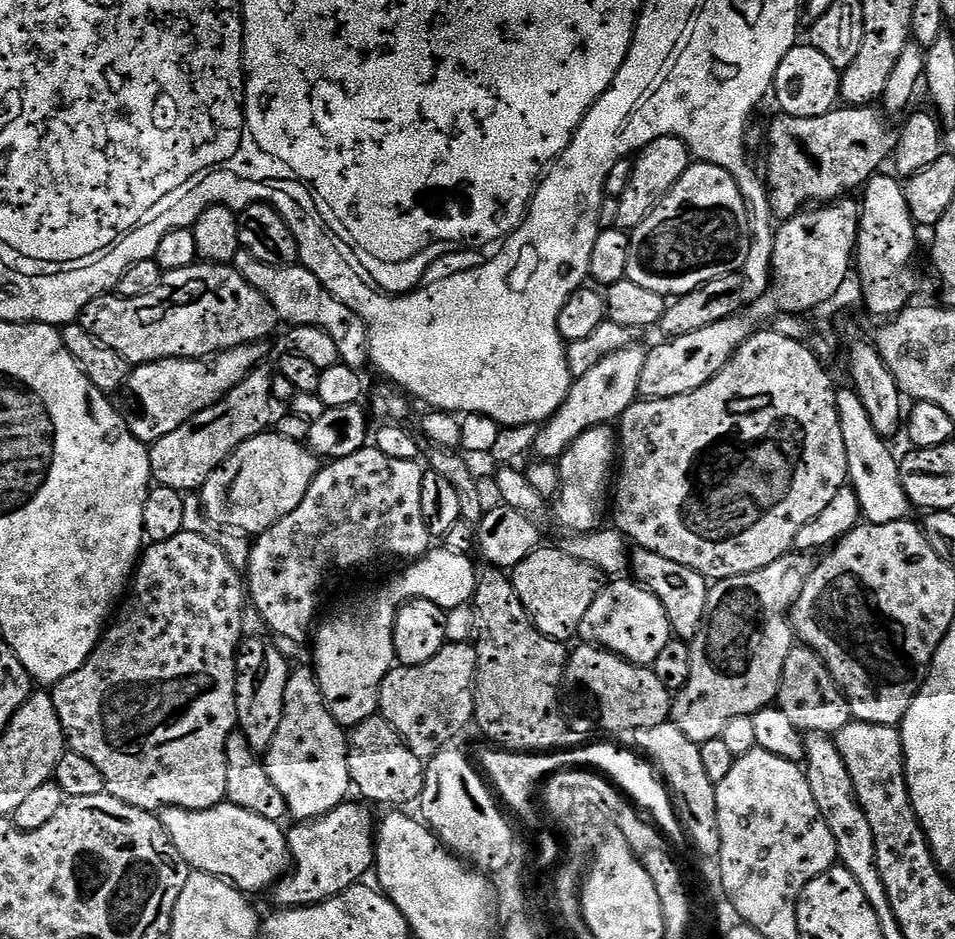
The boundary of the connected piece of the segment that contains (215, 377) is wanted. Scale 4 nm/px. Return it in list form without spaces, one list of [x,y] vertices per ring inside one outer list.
[[[264,342],[243,344],[202,358],[170,358],[135,365],[128,373],[126,392],[140,403],[140,412],[127,417],[128,429],[149,446],[158,438],[178,430],[182,422],[214,406],[223,396],[230,394],[238,382],[263,365],[267,361],[264,359],[268,356],[268,346]]]

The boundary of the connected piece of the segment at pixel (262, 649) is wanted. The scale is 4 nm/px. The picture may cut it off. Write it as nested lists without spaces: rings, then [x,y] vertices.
[[[252,634],[241,643],[236,662],[236,719],[238,731],[244,735],[246,742],[258,754],[268,751],[270,742],[274,742],[274,734],[278,734],[278,722],[282,722],[282,706],[286,698],[286,682],[290,675],[288,660],[271,644],[271,639],[263,640],[263,635]]]

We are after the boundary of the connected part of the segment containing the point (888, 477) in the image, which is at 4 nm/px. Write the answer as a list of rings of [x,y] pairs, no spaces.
[[[848,386],[841,387],[836,393],[838,422],[842,426],[842,442],[846,442],[846,462],[850,487],[858,494],[861,517],[870,524],[885,524],[907,520],[914,509],[900,477],[900,460],[892,453],[887,439],[874,430],[870,414],[862,406],[862,398]]]

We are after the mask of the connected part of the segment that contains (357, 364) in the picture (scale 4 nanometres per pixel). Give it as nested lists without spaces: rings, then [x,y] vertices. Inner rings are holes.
[[[241,250],[236,255],[234,266],[238,274],[242,274],[242,278],[246,278],[246,282],[250,282],[250,286],[254,286],[254,290],[258,290],[258,294],[262,294],[270,306],[274,306],[285,325],[318,326],[326,330],[330,338],[334,338],[341,364],[357,370],[369,367],[368,324],[357,312],[350,310],[346,302],[338,302],[338,298],[334,298],[334,294],[330,294],[330,290],[326,290],[326,286],[322,286],[322,282],[318,282],[318,278],[314,278],[314,274],[310,274],[303,264],[270,266],[270,262],[261,262],[254,258],[254,254]]]

